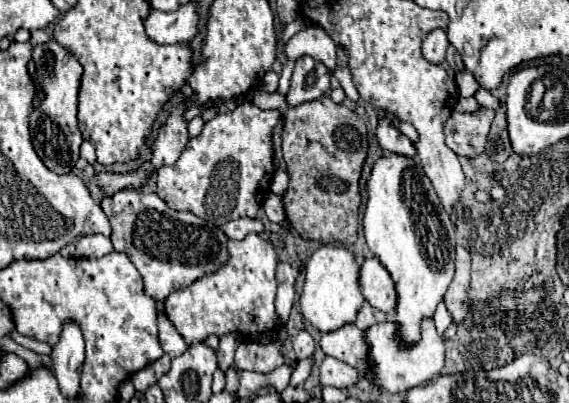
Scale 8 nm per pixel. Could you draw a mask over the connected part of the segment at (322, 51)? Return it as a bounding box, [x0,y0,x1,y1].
[278,25,336,95]

